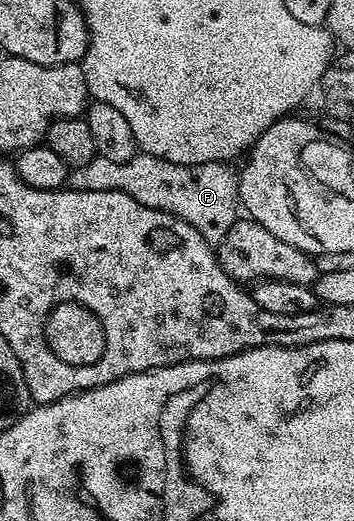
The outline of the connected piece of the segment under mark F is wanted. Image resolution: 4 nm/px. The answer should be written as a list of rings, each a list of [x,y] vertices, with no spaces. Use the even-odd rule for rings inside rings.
[[[137,153],[124,163],[105,161],[105,157],[96,155],[93,161],[68,170],[66,186],[72,191],[124,191],[141,205],[155,207],[159,211],[168,211],[171,215],[184,219],[186,223],[193,225],[193,229],[197,229],[197,233],[205,237],[207,243],[218,245],[222,243],[225,233],[229,233],[229,229],[241,215],[239,175],[231,172],[229,168],[227,163],[198,163],[186,167],[142,153]]]

